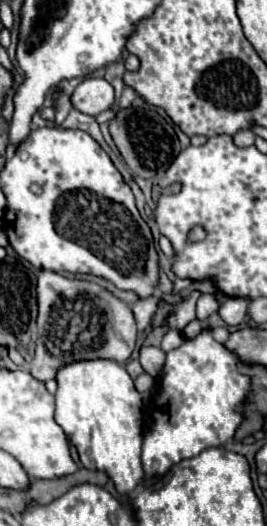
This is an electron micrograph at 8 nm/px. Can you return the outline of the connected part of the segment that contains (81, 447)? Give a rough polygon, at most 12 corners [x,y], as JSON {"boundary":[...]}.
{"boundary":[[123,365],[57,373],[55,419],[119,495],[143,483],[143,395]]}

